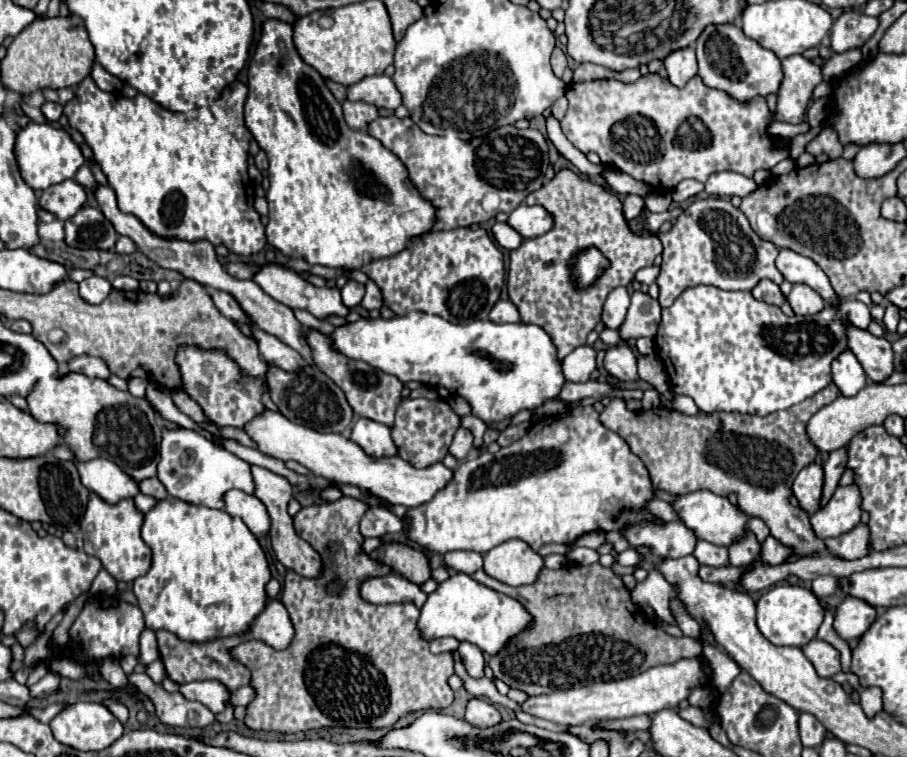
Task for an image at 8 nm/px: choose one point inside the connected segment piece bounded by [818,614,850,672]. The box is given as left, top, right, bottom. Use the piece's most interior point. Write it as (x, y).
(826, 632)

